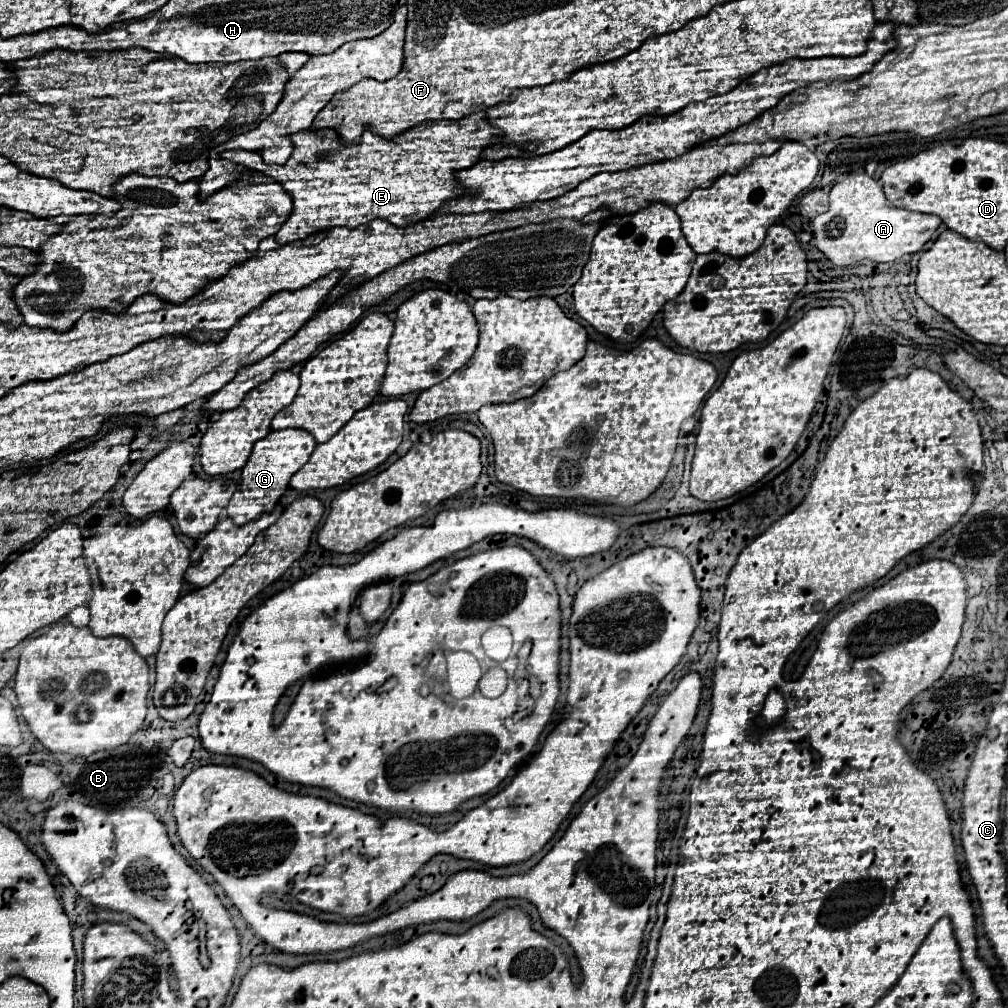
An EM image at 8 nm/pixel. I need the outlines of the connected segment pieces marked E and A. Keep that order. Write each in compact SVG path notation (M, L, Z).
M474 112L474 114L468 114L466 118L460 118L458 122L426 122L426 126L414 126L414 130L406 130L394 136L392 140L386 140L374 134L370 126L364 126L360 142L344 142L342 138L338 138L338 132L334 130L310 128L292 136L294 150L284 166L276 166L276 164L266 166L262 162L262 154L246 152L246 150L230 150L230 152L226 150L222 158L266 174L268 178L280 182L282 188L292 196L294 210L290 212L290 218L280 226L278 234L274 234L276 242L288 244L294 240L302 240L316 230L334 228L334 226L356 228L376 218L384 218L394 226L406 226L406 224L424 220L436 208L440 208L444 200L458 196L456 178L452 176L454 170L470 168L472 164L476 164L480 160L482 148L486 144L492 144L494 140L496 142L500 140L500 130L492 128L486 122L484 112Z
M866 172L848 174L830 190L830 208L812 220L816 248L836 266L854 266L860 260L894 262L904 254L920 252L940 226L940 218L932 214L906 212L888 204L882 184Z

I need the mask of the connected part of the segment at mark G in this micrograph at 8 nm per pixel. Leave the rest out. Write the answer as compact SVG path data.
M284 428L284 430L272 430L266 438L258 440L252 448L252 454L242 468L240 486L230 498L226 512L234 520L234 524L242 526L250 520L256 520L260 514L270 512L274 504L280 500L284 490L288 488L288 480L294 472L298 472L310 458L312 450L316 446L316 440L300 428Z

